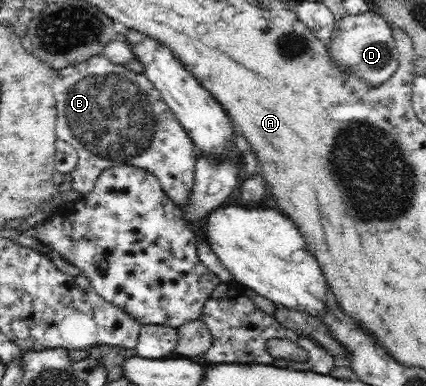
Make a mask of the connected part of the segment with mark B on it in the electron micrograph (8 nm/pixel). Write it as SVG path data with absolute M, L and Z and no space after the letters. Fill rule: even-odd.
M99 54L79 64L55 69L52 74L52 89L57 111L56 137L71 144L78 154L78 163L68 176L73 190L87 195L93 191L97 178L105 169L131 165L153 174L173 203L181 209L186 208L194 188L197 153L179 119L144 73L135 73L125 65L115 64Z

